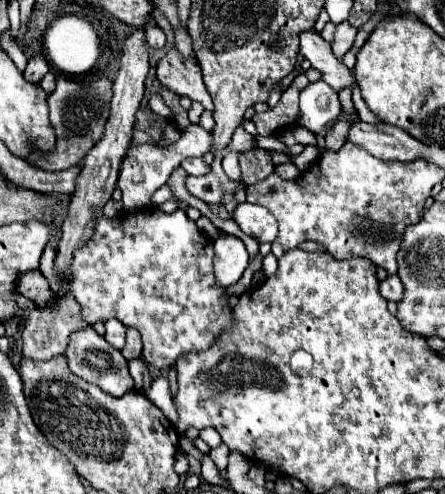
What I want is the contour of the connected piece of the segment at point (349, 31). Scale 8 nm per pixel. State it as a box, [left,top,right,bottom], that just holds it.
[331,22,357,60]

